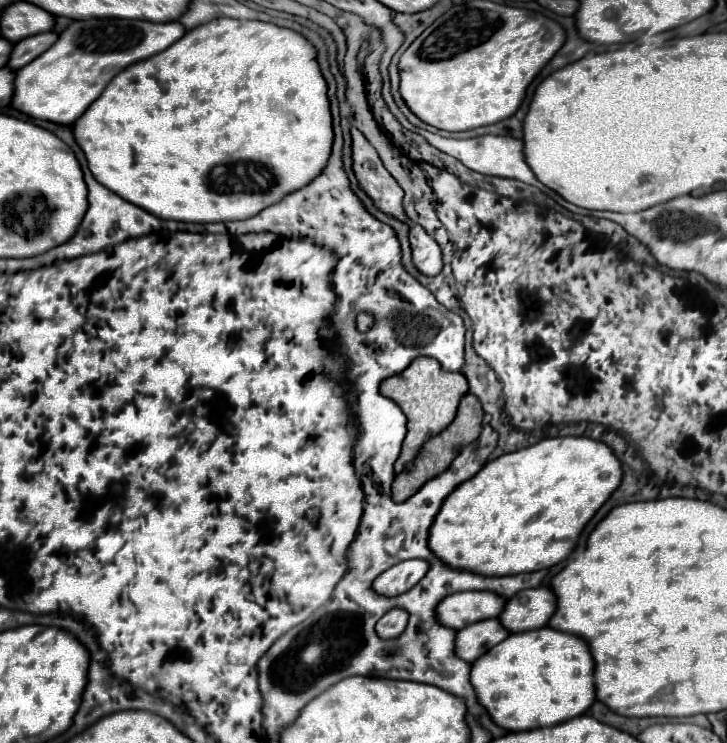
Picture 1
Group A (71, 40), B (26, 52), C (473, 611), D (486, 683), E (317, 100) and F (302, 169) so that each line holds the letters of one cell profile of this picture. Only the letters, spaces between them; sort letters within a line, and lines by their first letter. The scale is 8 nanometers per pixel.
A
B
C
D
E F

